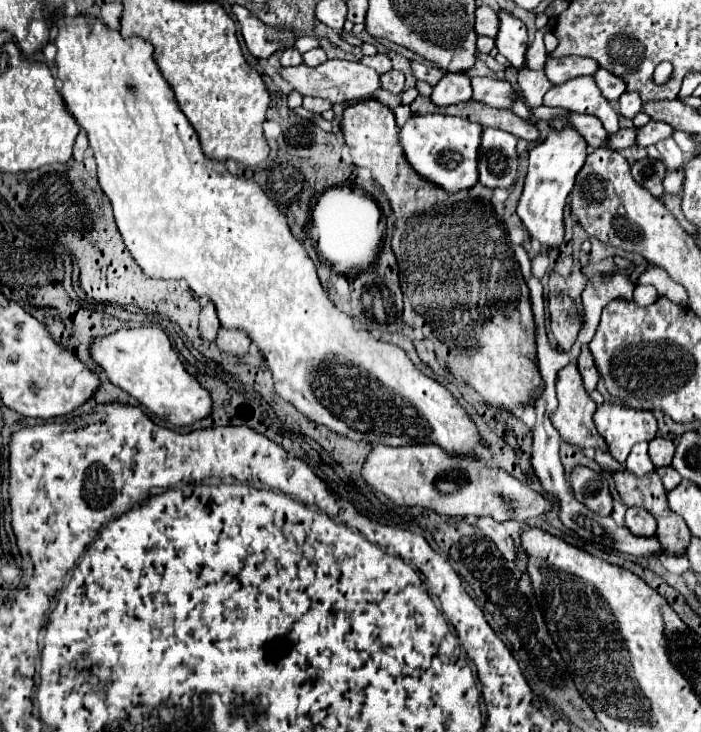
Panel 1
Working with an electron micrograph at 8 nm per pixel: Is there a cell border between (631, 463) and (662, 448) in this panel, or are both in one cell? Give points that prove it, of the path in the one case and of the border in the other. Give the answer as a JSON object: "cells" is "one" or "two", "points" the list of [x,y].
{"cells":"two","points":[[649,442],[648,455],[650,456],[651,462],[654,464],[654,467],[656,469]]}

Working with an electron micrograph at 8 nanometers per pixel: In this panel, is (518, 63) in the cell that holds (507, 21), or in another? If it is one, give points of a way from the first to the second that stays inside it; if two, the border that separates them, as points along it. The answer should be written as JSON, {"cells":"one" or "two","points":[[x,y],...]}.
{"cells":"one","points":[[510,44]]}

